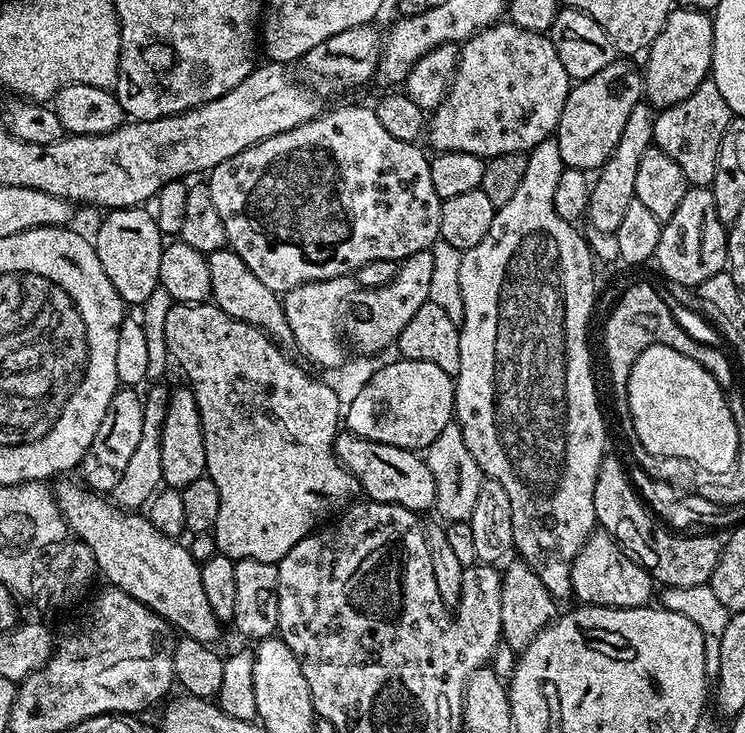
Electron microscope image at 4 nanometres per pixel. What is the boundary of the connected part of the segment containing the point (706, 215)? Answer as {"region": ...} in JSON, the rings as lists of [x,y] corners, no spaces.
{"region":[[[689,187],[678,210],[669,220],[663,221],[654,264],[664,271],[666,279],[688,290],[694,290],[706,282],[706,278],[725,271],[728,264],[728,232],[718,218],[716,196],[711,187]]]}

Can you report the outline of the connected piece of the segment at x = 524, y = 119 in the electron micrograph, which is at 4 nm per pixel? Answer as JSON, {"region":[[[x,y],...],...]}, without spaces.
{"region":[[[501,22],[465,40],[459,54],[448,97],[431,113],[426,124],[426,141],[433,153],[465,152],[481,158],[515,152],[527,154],[555,133],[566,106],[570,81],[566,66],[558,59],[558,50],[554,50],[547,35],[522,30],[511,22]]]}

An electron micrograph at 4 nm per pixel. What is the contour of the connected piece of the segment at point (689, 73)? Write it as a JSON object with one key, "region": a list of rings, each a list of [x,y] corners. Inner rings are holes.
{"region":[[[673,7],[663,30],[654,38],[652,47],[646,53],[648,69],[643,69],[644,96],[653,109],[663,110],[685,100],[694,90],[700,88],[703,80],[709,79],[712,70],[712,47],[714,46],[714,30],[712,16],[707,11]]]}

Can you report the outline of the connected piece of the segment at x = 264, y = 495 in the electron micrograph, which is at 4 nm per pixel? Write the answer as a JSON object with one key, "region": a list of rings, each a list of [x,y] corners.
{"region":[[[211,302],[202,304],[173,303],[170,314],[166,314],[166,346],[169,357],[173,361],[177,360],[181,370],[188,375],[189,381],[187,380],[187,383],[198,402],[198,414],[202,418],[202,438],[206,446],[206,474],[212,479],[214,486],[218,486],[218,498],[220,499],[218,522],[214,529],[217,553],[228,556],[234,561],[257,560],[258,562],[276,564],[286,554],[290,554],[290,550],[294,550],[294,546],[298,546],[298,542],[305,540],[321,525],[331,521],[337,514],[343,513],[353,503],[354,481],[352,475],[336,459],[336,437],[342,424],[342,400],[340,404],[339,394],[330,385],[323,384],[320,380],[310,380],[306,373],[284,357],[285,349],[273,342],[260,328],[230,318],[230,314],[226,314]]]}

